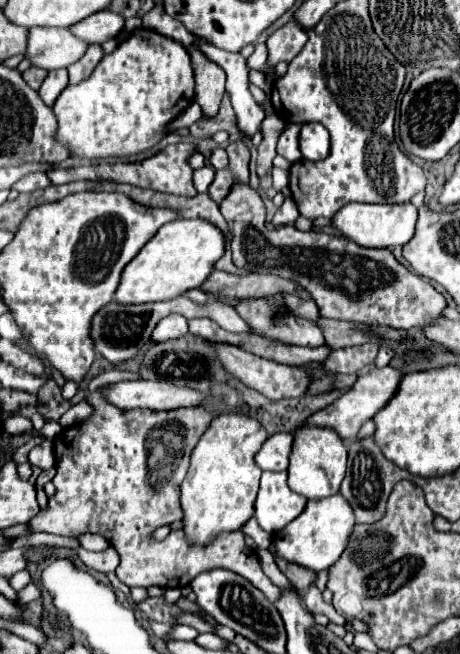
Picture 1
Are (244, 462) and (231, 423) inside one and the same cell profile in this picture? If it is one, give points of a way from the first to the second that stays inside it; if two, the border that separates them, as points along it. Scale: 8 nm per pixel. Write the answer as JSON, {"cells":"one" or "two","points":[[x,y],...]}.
{"cells":"one","points":[[238,443]]}

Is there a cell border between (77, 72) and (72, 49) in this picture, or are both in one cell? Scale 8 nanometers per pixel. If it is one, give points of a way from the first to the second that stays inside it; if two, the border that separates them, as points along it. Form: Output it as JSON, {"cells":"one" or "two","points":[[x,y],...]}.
{"cells":"two","points":[[67,69],[68,66],[71,66],[84,56],[89,45]]}

